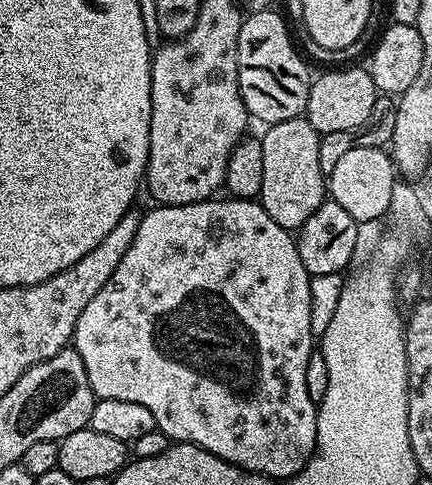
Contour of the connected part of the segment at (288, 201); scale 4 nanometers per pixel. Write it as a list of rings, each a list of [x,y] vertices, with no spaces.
[[[303,116],[289,118],[285,122],[277,122],[266,129],[267,133],[262,133],[263,153],[265,154],[265,170],[261,173],[261,190],[257,197],[264,210],[277,222],[277,226],[288,230],[298,230],[321,206],[328,195],[329,188],[325,183],[325,173],[321,170],[321,165],[317,163],[317,150],[319,149],[320,132],[313,130],[313,126]]]

